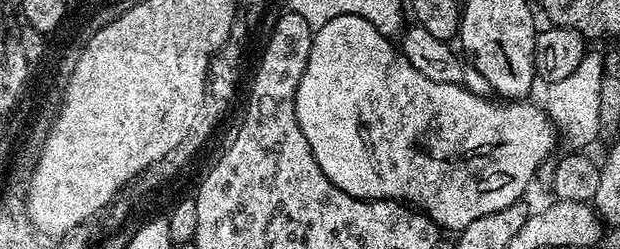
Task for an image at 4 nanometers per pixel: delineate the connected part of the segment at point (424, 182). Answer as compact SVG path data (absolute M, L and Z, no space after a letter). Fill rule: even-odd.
M336 16L336 20L328 20L328 24L313 31L308 64L300 76L300 84L294 90L296 120L300 124L300 132L304 132L304 140L308 140L312 156L316 156L316 164L320 164L320 172L324 172L324 176L328 176L328 180L332 180L336 188L357 198L405 200L411 207L420 207L421 213L429 216L443 231L457 232L480 216L506 210L519 201L523 197L522 193L529 188L534 173L541 168L542 161L553 152L554 138L556 139L554 123L550 121L541 105L533 106L530 100L489 102L488 99L481 98L464 87L465 85L457 82L440 84L436 80L428 80L428 76L420 76L420 72L416 72L416 68L408 64L401 49L391 39L385 38L368 20L360 16Z

